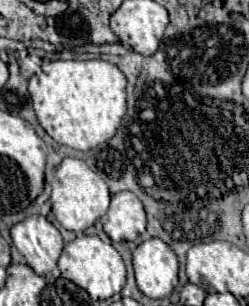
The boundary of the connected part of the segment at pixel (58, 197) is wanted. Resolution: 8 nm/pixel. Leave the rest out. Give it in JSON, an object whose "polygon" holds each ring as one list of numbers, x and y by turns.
{"polygon":[[65,158,53,178,53,194,51,194,51,204,53,204,53,214,59,220,59,224,67,230,73,232,83,232,85,228,91,228,109,208,109,188,105,180,95,174,83,160,79,158]]}

